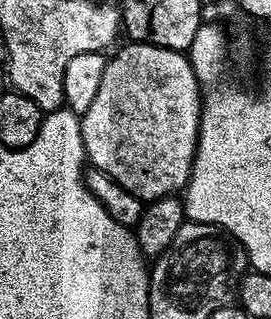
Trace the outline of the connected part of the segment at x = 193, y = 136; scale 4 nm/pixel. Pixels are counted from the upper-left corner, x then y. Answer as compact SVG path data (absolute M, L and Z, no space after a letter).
M126 43L115 57L107 60L100 91L96 91L96 99L92 99L88 111L80 115L82 149L90 160L89 164L116 179L124 191L132 191L132 195L144 203L181 194L181 189L190 181L190 172L198 157L203 96L203 86L198 84L185 52L159 45Z

